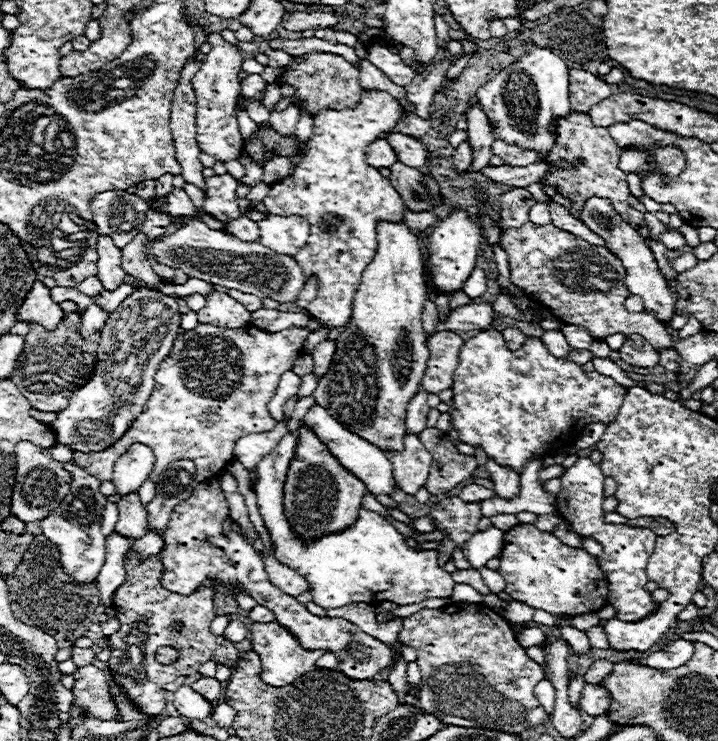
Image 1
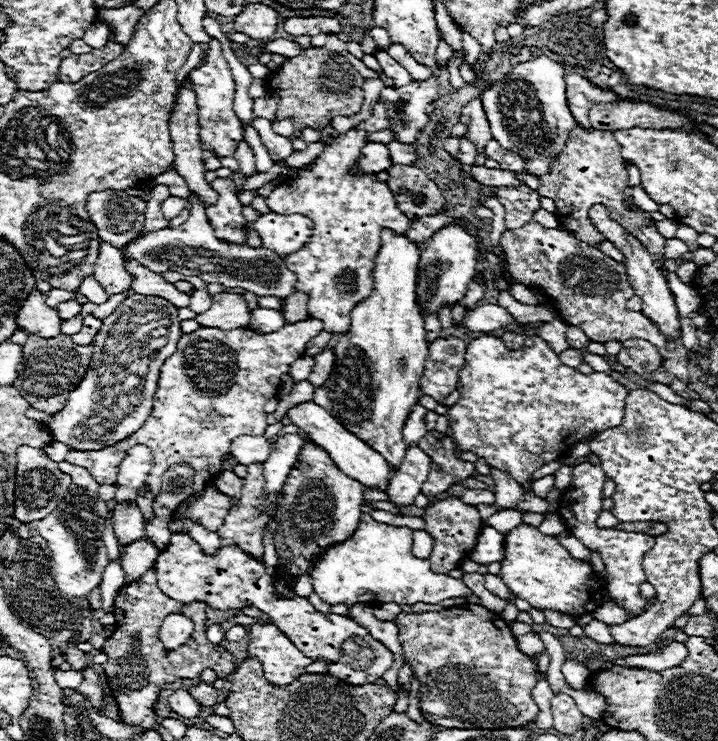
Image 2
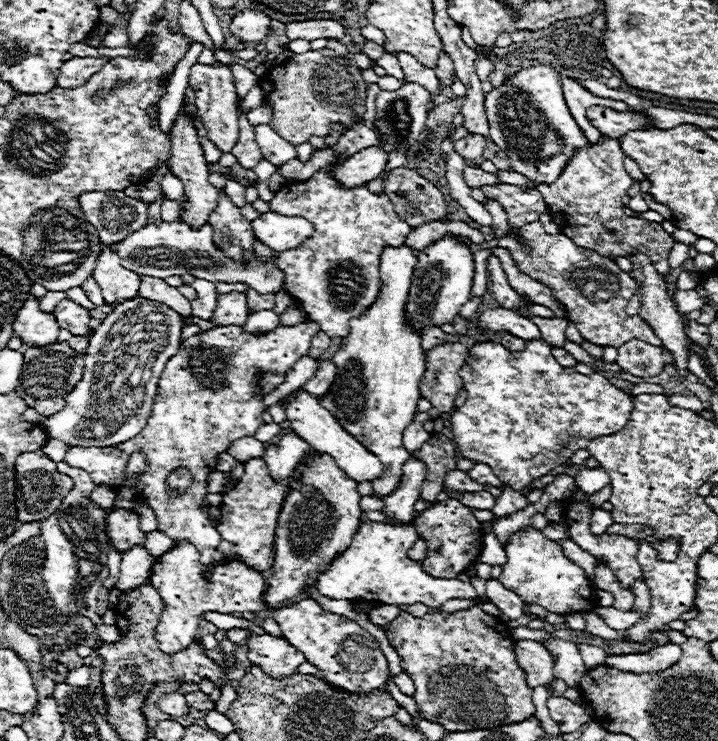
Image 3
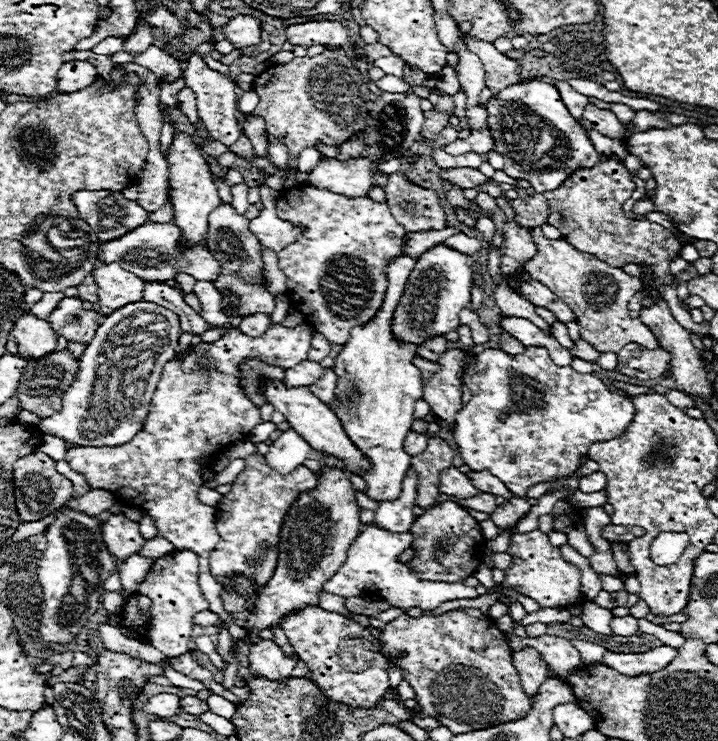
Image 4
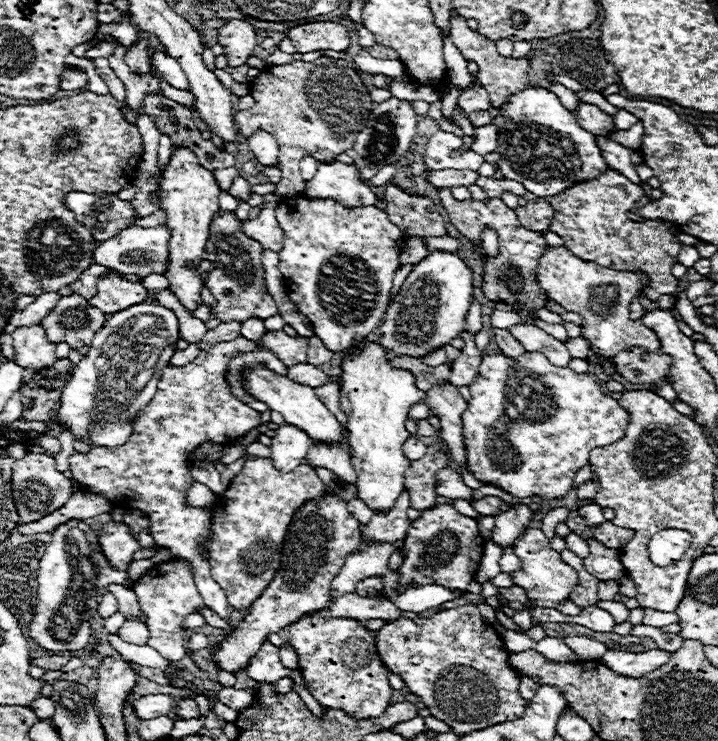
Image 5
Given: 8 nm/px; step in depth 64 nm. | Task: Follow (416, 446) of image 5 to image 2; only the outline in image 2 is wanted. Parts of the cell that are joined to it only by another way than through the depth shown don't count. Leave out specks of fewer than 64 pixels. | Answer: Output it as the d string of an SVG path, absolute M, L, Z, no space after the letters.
M420 402L412 406L410 416L408 416L406 424L404 424L404 440L406 440L406 444L416 444L424 436L424 432L428 432L426 424L424 424L426 412L428 410Z

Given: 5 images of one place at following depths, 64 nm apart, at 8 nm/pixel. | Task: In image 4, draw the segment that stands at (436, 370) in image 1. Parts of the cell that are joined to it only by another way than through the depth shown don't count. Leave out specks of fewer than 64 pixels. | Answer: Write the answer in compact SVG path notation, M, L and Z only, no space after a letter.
M460 348L446 350L440 354L440 372L432 374L432 378L424 384L424 400L430 404L430 408L436 412L436 416L450 424L450 430L454 430L454 416L462 408L460 402L460 370L464 364L466 352Z

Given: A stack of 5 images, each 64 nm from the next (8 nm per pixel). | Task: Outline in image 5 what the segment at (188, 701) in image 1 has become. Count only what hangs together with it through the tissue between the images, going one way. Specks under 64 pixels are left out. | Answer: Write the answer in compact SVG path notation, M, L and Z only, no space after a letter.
M148 694L148 696L142 696L140 700L136 700L136 704L134 704L136 714L142 720L150 720L150 718L158 718L158 716L172 716L174 706L176 706L176 702L168 694Z

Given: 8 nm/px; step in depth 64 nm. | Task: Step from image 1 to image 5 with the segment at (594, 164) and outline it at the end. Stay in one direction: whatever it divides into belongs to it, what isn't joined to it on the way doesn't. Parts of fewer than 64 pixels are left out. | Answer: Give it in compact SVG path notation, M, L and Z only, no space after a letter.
M608 168L594 180L582 180L546 198L554 208L550 230L562 236L566 248L582 260L592 260L604 268L630 272L638 268L646 272L650 278L646 294L650 300L658 300L660 294L674 294L678 290L678 280L670 274L670 268L678 260L682 242L658 222L634 222L628 218L640 196L644 196L644 190L638 184L632 184L618 170Z

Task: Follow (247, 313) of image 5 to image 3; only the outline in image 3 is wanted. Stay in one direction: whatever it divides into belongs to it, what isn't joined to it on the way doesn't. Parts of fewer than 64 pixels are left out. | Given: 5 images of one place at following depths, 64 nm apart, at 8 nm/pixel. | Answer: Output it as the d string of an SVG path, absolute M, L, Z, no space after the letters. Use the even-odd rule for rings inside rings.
M220 192L218 206L208 214L208 224L214 228L212 240L216 240L228 256L244 256L244 252L254 252L254 232L250 222L242 218L240 208L224 192ZM248 288L246 296L248 296L248 308L250 308L250 312L256 312L256 310L274 310L274 306L276 306L272 294L258 294L258 292L254 292L254 290Z

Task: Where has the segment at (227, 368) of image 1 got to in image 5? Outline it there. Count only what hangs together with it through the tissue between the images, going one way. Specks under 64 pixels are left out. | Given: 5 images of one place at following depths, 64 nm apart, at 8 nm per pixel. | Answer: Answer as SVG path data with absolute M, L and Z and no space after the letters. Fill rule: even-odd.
M284 330L266 332L260 338L260 344L264 350L276 354L284 366L294 366L300 362L306 362L306 350L308 350L308 338L304 336L288 336ZM238 336L230 342L220 342L208 350L200 350L186 366L166 366L162 370L158 392L148 408L136 418L136 428L128 444L122 444L120 448L92 446L88 452L74 452L68 458L72 474L88 492L106 496L114 506L144 512L150 520L154 542L166 546L172 556L192 560L192 568L196 568L196 588L200 596L204 596L204 604L226 622L230 622L226 594L210 576L210 564L200 554L200 542L208 546L212 540L212 510L190 506L186 500L188 488L196 482L190 474L194 466L190 452L200 448L204 442L230 444L262 424L260 412L238 400L226 380L228 362L256 348L256 342Z

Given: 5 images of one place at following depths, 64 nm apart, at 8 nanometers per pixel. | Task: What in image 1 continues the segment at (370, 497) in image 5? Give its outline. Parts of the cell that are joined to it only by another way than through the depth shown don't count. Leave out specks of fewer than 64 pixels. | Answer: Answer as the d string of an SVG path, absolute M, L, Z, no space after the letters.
M378 222L378 250L374 260L362 274L362 284L356 292L352 304L352 316L346 328L336 340L334 360L328 372L320 378L314 398L332 416L344 424L350 432L364 436L368 442L388 448L402 448L404 428L406 428L406 406L412 396L420 390L420 382L426 370L428 348L426 330L422 328L422 304L426 300L426 284L422 278L422 254L416 234L406 226L406 222Z

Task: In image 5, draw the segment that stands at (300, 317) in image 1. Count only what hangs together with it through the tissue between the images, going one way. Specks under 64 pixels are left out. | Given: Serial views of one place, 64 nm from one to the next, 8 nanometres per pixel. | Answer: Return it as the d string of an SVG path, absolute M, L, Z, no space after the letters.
M248 318L248 320L244 320L244 324L242 324L242 328L240 328L240 334L242 336L248 336L248 340L258 340L260 336L264 336L264 324L258 320L254 320L252 322L252 318Z

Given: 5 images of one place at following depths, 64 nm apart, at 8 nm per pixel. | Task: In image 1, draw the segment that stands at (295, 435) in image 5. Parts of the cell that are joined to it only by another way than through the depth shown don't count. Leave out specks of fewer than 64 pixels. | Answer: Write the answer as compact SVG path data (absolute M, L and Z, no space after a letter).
M288 434L284 436L278 446L266 454L260 464L258 464L258 482L254 486L256 492L256 502L258 502L258 510L262 514L264 526L270 532L270 540L274 546L274 556L280 564L286 564L288 568L296 570L300 576L306 578L308 586L310 586L310 594L314 598L314 602L322 608L340 608L346 604L354 604L354 602L366 602L366 604L378 604L382 602L382 592L388 592L388 602L396 602L400 606L406 604L416 604L422 602L426 598L448 598L452 594L454 588L454 580L452 576L444 570L444 566L438 564L438 552L434 548L430 550L412 550L406 546L404 542L404 534L400 534L392 524L388 524L380 514L372 512L372 510L360 510L360 516L356 520L356 524L348 526L342 532L334 532L334 534L324 534L320 538L314 540L300 540L298 534L292 530L288 518L284 516L284 480L286 480L286 472L288 472L288 464L294 458L294 450L296 450L296 436Z

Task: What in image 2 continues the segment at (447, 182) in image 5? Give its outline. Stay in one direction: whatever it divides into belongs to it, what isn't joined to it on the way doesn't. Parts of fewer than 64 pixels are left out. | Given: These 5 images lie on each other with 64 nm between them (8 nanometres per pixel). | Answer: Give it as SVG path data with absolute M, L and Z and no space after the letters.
M472 166L468 168L470 176L474 176L474 180L478 180L480 184L486 186L520 186L524 182L516 180L516 172L510 170L500 170L500 168L486 168L486 166Z

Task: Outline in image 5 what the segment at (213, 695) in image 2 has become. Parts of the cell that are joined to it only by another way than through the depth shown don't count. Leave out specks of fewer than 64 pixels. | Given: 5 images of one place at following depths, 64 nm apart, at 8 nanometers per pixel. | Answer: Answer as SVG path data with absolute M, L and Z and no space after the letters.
M182 698L182 700L178 700L178 704L176 704L176 714L182 716L184 720L190 720L190 718L196 718L196 716L200 714L200 710L198 710L198 704L196 704L194 700Z

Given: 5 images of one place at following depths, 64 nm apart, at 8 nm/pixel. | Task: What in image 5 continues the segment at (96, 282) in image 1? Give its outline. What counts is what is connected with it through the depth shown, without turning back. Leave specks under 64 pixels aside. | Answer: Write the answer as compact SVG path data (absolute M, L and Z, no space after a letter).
M92 264L92 268L88 268L88 272L84 272L84 276L80 276L80 280L76 280L76 284L70 284L72 292L80 294L86 300L94 298L96 296L96 280L102 274L100 270L104 270L104 268L100 268L98 264Z

